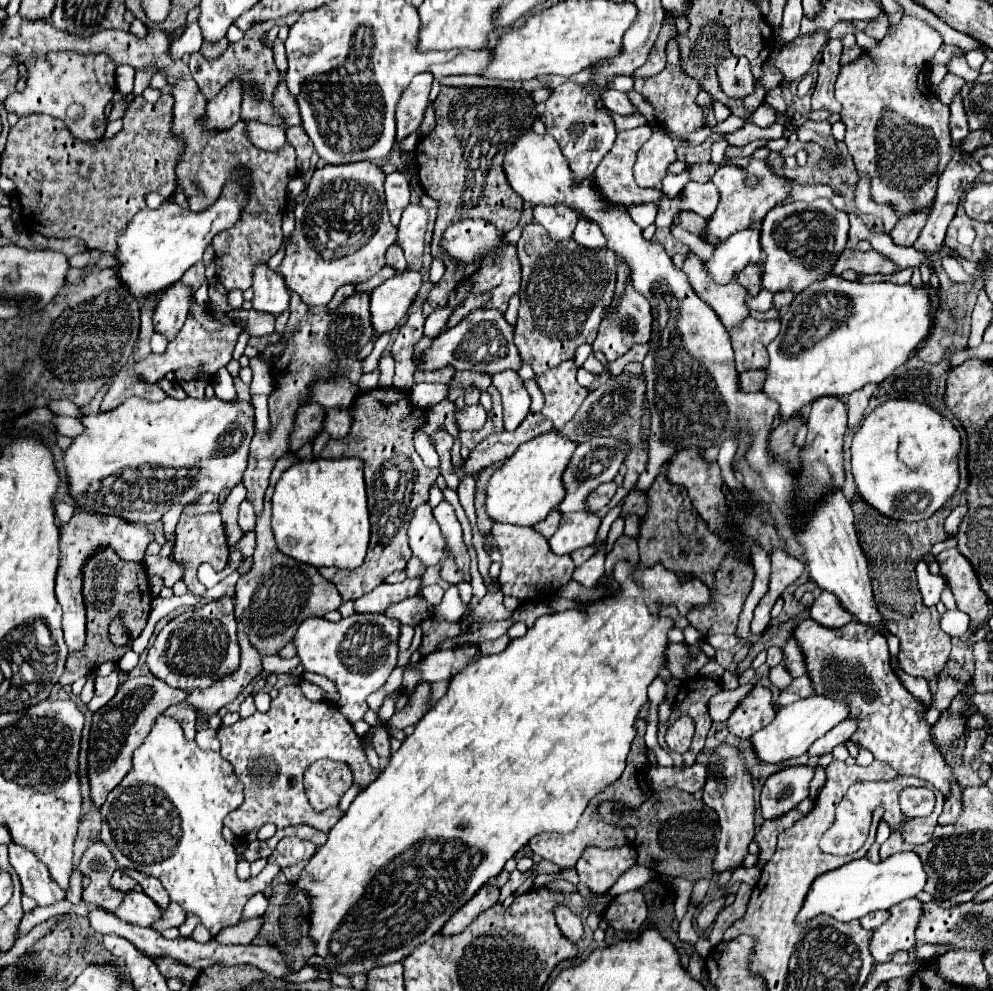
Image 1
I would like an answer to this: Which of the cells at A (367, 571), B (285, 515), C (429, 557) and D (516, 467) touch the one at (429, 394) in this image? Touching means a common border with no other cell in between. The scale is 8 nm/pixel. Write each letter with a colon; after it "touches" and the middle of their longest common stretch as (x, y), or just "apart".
A: touches (415, 402)
B: apart
C: apart
D: apart

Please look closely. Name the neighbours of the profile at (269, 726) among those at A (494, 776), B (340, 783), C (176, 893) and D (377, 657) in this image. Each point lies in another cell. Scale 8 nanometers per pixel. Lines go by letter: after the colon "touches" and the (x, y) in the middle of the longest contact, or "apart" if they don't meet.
A: touches (335, 823)
B: touches (304, 786)
C: touches (238, 779)
D: touches (342, 714)

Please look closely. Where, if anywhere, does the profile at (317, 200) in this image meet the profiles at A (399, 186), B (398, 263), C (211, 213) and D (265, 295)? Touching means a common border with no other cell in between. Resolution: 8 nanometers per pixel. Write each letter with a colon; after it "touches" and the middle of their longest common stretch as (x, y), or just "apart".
A: touches (385, 193)
B: touches (386, 250)
C: apart
D: touches (283, 278)

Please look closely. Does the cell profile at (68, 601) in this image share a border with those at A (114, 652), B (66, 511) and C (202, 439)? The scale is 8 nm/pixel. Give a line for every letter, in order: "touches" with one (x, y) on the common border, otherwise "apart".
A: touches (82, 586)
B: touches (69, 519)
C: touches (118, 517)

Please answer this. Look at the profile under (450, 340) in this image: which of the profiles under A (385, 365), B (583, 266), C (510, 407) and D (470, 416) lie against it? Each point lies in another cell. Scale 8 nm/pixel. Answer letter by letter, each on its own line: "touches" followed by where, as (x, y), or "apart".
A: apart
B: touches (515, 345)
C: touches (504, 370)
D: apart

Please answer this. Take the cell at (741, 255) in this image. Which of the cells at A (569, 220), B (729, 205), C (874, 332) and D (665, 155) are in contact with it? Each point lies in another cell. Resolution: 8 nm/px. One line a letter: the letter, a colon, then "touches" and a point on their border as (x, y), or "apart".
A: apart
B: touches (737, 231)
C: apart
D: apart

